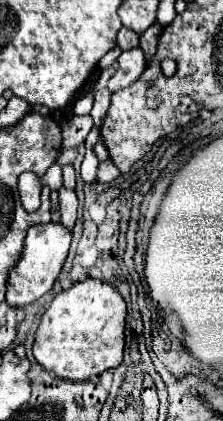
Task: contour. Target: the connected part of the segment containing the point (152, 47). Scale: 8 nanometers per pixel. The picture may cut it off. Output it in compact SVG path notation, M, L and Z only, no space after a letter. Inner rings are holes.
M153 24L153 26L149 26L147 30L145 30L145 34L141 34L141 44L139 44L139 48L145 52L145 60L147 60L147 64L149 64L149 58L155 54L155 50L157 50L157 36L161 34L161 24Z

